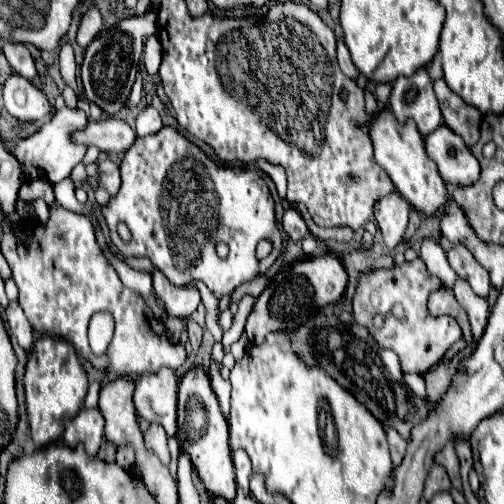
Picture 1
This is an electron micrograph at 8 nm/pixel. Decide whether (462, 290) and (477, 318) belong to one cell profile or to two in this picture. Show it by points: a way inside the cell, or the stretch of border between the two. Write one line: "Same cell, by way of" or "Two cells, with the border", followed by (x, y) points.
Same cell, by way of (473, 304)

